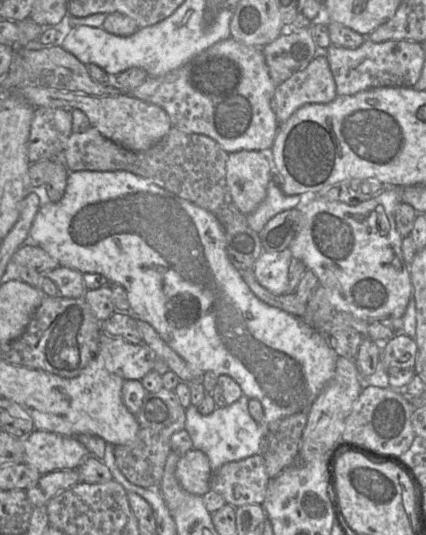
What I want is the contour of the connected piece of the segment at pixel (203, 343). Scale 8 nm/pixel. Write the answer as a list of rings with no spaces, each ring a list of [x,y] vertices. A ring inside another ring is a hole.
[[[70,171],[65,193],[59,202],[49,202],[41,207],[34,219],[29,238],[25,244],[38,246],[45,250],[59,265],[74,269],[82,274],[98,273],[103,275],[108,283],[117,283],[127,292],[130,311],[133,317],[149,323],[160,337],[186,362],[194,368],[216,372],[233,378],[241,387],[243,396],[226,407],[216,407],[209,415],[202,415],[196,406],[190,405],[186,409],[185,430],[191,437],[193,448],[202,451],[208,457],[213,472],[222,465],[232,461],[243,460],[260,453],[264,449],[264,440],[267,438],[267,425],[284,417],[309,410],[318,395],[333,378],[338,354],[330,346],[327,336],[280,308],[270,306],[261,301],[244,281],[241,272],[230,262],[226,252],[225,231],[218,219],[211,212],[180,198],[176,194],[163,189],[141,176],[128,171]],[[255,398],[260,401],[264,410],[266,426],[257,423],[248,411],[248,401]]]

